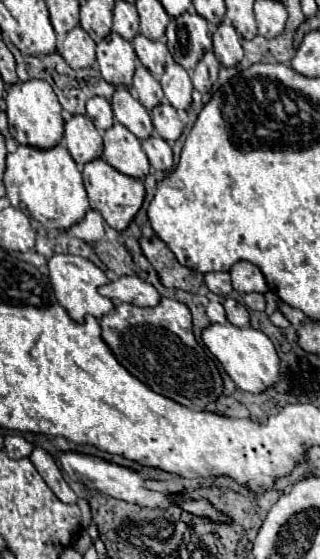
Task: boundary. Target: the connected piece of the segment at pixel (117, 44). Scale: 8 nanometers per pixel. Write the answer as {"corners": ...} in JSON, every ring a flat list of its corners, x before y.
{"corners":[[110,33,96,45,96,61,102,77,112,85,130,85,138,63,130,41,118,33]]}

